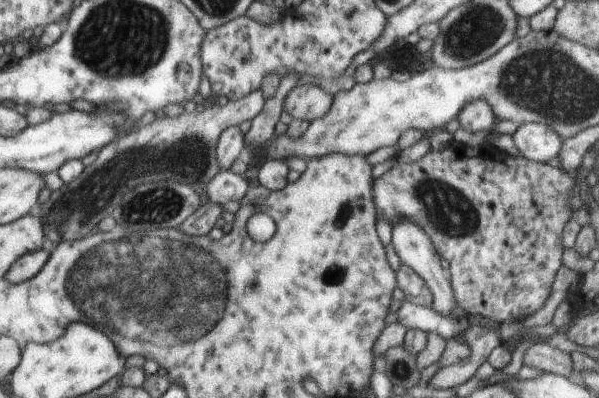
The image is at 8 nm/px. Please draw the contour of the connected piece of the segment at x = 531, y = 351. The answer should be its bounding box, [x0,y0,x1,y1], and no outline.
[524,343,577,380]

